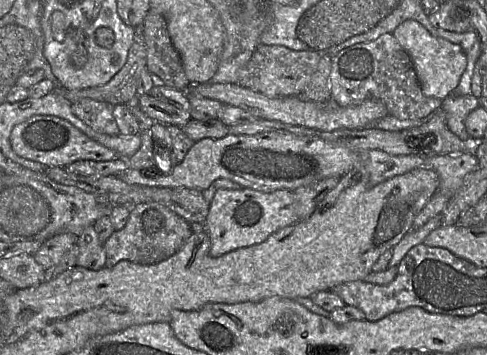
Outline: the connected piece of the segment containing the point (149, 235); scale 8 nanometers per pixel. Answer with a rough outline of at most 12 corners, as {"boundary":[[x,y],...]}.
{"boundary":[[161,204],[131,206],[103,244],[105,267],[157,264],[177,253],[189,222]]}

